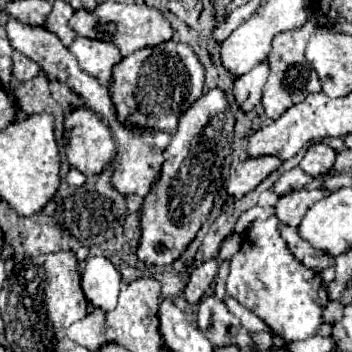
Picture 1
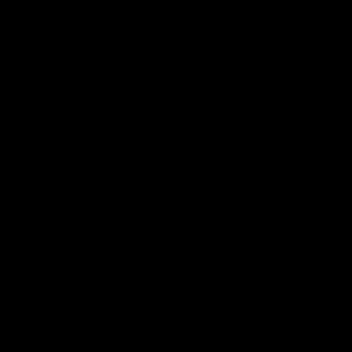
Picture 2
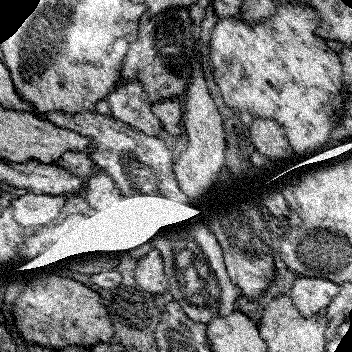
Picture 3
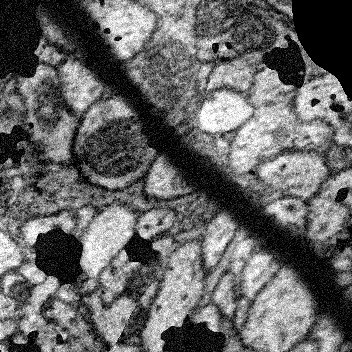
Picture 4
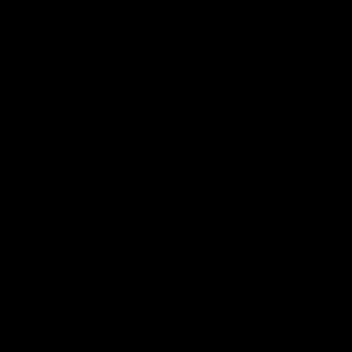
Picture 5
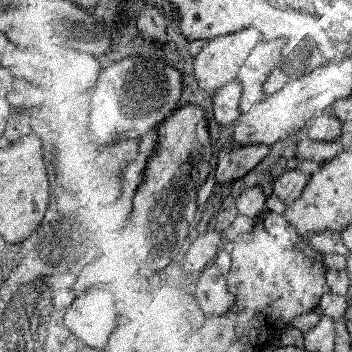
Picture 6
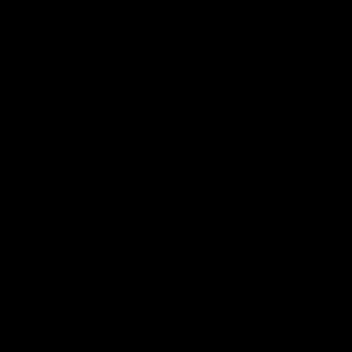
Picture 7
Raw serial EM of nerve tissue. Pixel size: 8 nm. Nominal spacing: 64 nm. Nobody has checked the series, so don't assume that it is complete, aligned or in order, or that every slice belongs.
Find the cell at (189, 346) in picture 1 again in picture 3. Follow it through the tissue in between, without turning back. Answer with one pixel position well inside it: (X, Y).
(313, 295)

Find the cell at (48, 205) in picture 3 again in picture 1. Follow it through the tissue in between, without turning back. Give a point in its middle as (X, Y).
(97, 57)

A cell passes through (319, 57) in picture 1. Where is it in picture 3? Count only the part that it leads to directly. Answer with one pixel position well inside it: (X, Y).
(70, 41)

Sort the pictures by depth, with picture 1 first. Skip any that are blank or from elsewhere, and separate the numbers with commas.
1, 4, 6, 3

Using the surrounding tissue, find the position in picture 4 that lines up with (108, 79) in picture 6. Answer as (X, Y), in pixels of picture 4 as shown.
(97, 115)

